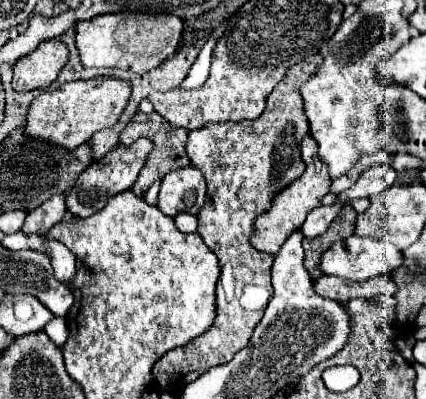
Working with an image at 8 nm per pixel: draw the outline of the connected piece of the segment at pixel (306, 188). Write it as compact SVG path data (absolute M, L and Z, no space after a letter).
M306 135L302 139L300 149L302 149L302 161L306 163L306 171L294 183L290 183L288 187L284 187L282 191L278 191L278 195L274 195L274 203L272 203L270 211L264 211L254 221L252 245L258 251L276 255L278 249L280 249L280 245L288 239L288 235L294 233L296 229L300 229L300 225L304 223L306 215L314 207L320 205L320 197L324 197L330 191L330 175L328 175L328 167L318 157L318 143L314 143L314 139L310 135Z

